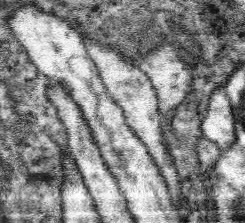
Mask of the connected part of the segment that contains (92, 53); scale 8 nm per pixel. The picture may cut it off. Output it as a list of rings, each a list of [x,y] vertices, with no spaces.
[[[87,40],[85,42],[87,53],[100,71],[100,76],[108,89],[108,93],[120,103],[120,107],[126,113],[128,126],[132,127],[132,130],[141,138],[152,153],[156,165],[160,167],[160,171],[162,171],[162,175],[164,175],[164,179],[168,183],[171,196],[177,195],[177,192],[175,192],[175,184],[177,183],[175,170],[171,166],[171,159],[167,158],[167,154],[165,154],[164,147],[160,147],[159,106],[156,91],[153,89],[149,78],[138,67],[122,62],[115,52],[103,50],[95,42],[87,42]]]

